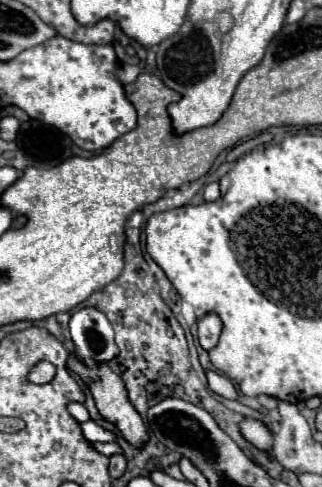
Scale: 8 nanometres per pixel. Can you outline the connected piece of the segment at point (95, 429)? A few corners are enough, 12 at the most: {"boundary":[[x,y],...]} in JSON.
{"boundary":[[94,420],[82,422],[88,442],[114,442],[114,434]]}

